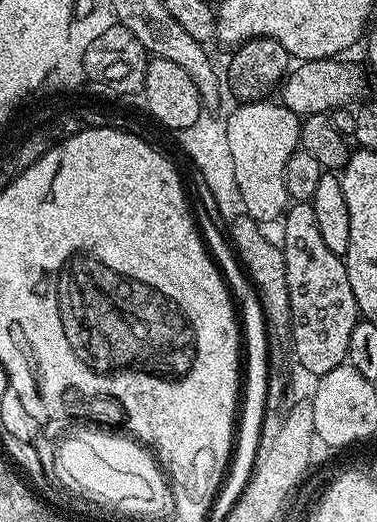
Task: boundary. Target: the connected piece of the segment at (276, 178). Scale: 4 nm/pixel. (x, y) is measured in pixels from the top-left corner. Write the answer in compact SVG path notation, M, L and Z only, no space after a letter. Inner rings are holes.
M297 116L266 117L262 125L246 125L242 129L242 141L246 149L232 148L232 167L236 171L235 187L238 188L238 201L243 205L245 216L259 223L277 222L291 204L284 183L284 167L288 159L299 148Z

